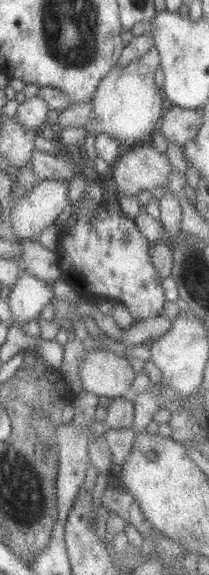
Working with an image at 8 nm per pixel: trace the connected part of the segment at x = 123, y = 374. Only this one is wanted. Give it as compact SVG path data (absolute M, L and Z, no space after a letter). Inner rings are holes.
M103 348L86 353L77 369L83 392L109 398L130 395L129 385L136 373L125 357Z

